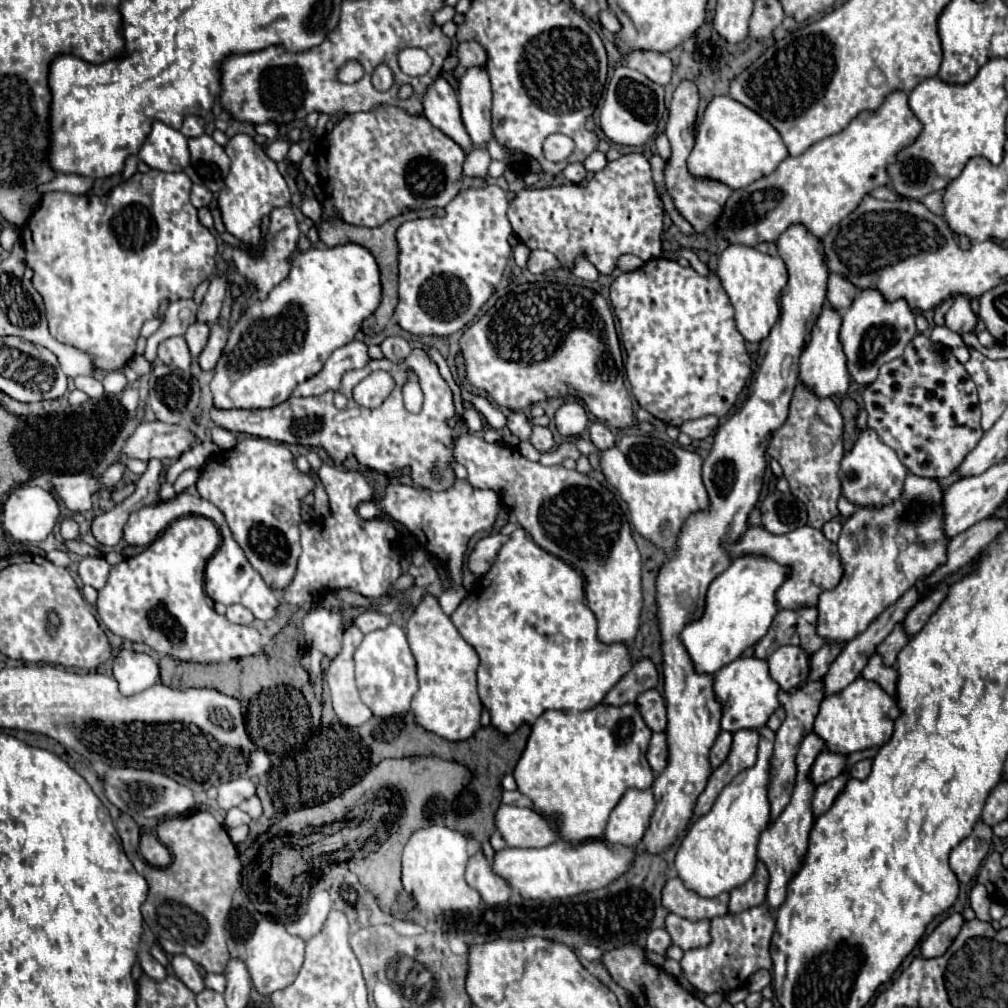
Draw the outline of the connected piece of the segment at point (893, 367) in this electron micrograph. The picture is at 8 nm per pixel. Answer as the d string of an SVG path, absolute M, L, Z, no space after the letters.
M918 333L904 349L902 357L886 363L878 379L862 393L864 409L868 413L868 427L878 433L878 439L892 447L900 461L918 477L942 479L956 471L958 463L978 445L982 439L980 405L976 385L970 379L966 367L954 357L952 349L940 343L932 343L926 335Z

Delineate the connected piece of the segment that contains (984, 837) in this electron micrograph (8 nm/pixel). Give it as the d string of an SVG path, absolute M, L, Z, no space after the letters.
M982 821L976 823L970 837L966 837L958 847L950 853L950 867L960 883L970 883L976 877L984 857L990 851L992 843L992 829L986 827Z

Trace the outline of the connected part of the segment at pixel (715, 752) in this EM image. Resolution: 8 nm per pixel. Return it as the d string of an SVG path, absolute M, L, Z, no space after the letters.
M720 731L716 743L714 743L712 749L710 749L710 763L712 763L712 767L718 767L718 765L728 757L730 745L732 745L732 733Z

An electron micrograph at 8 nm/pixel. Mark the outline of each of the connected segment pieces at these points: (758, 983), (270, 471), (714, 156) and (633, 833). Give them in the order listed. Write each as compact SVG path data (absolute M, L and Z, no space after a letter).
M762 969L758 973L754 973L750 979L748 979L748 991L762 991L764 987L768 987L772 983L772 975L768 969Z
M246 437L236 449L220 451L210 459L200 471L196 487L200 497L224 513L236 543L264 583L284 591L294 579L300 555L300 499L314 489L312 477L296 469L292 453L282 443Z
M726 95L714 97L708 103L702 121L696 127L694 141L694 149L688 157L690 175L696 179L720 181L730 189L748 187L750 183L770 175L780 161L788 157L778 131L774 131L774 127L770 127L770 123L760 115L754 115L754 111Z
M652 789L626 791L624 797L620 799L620 803L610 813L604 841L610 845L620 843L624 847L634 849L642 841L652 813L654 813Z

